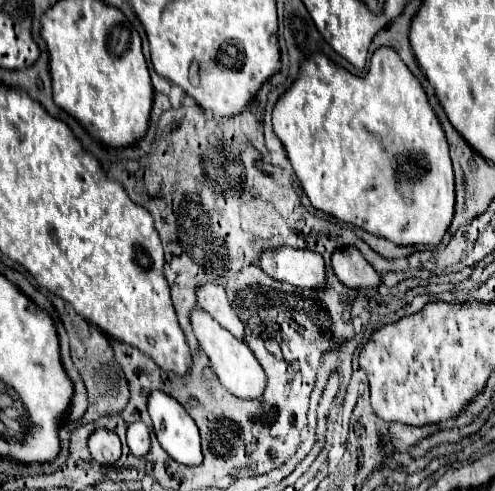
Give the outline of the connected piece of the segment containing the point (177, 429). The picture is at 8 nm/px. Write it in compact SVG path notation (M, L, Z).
M154 391L148 399L148 411L164 451L182 465L200 465L204 459L200 433L186 409L174 397Z

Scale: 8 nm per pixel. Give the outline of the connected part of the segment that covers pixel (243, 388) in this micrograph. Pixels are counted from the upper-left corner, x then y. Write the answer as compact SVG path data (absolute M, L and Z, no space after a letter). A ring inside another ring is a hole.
M202 309L192 311L190 321L192 321L192 327L194 327L196 339L204 347L206 355L212 359L212 365L214 365L214 371L216 371L220 383L236 397L242 397L242 399L260 397L264 393L264 387L266 387L266 373L264 373L262 365L258 363L258 359L254 357L254 353L250 351L250 347L244 341L238 341L228 329L224 329L218 321L214 321Z

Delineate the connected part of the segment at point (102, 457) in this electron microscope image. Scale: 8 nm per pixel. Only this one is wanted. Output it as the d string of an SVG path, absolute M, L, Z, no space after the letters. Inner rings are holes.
M96 429L88 439L88 447L92 457L102 465L114 465L122 455L122 445L118 435L108 429Z

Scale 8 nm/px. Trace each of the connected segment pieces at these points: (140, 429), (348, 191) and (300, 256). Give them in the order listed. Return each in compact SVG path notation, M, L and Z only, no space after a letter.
M144 421L130 423L128 433L126 433L126 443L128 443L132 455L136 455L136 457L142 457L142 455L148 453L148 449L150 449L150 431L144 425Z
M380 47L372 55L370 71L366 73L366 77L354 77L352 73L338 67L322 53L312 55L308 61L302 63L294 85L276 101L274 113L272 113L272 125L274 125L276 135L282 139L284 147L288 151L288 159L294 167L294 173L298 175L302 189L308 195L314 209L320 209L320 211L336 217L338 221L354 223L356 227L360 227L376 237L384 237L398 245L432 245L434 247L442 241L446 229L450 227L452 215L454 215L454 173L452 173L452 163L450 163L450 155L448 155L448 143L444 139L444 131L428 103L428 97L426 97L420 81L410 73L410 69L404 65L400 55L396 55L396 51L392 51L388 47Z
M290 247L266 251L260 257L260 267L272 279L286 281L296 287L306 289L326 287L326 263L314 251L300 251Z

